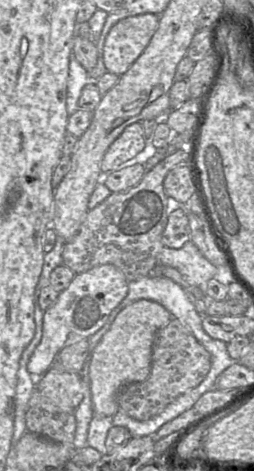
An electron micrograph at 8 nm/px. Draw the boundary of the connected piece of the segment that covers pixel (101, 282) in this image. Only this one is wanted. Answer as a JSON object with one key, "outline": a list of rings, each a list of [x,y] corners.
{"outline":[[[113,264],[96,266],[76,274],[70,285],[59,293],[56,302],[44,311],[41,341],[27,365],[29,374],[45,373],[56,361],[58,353],[77,340],[89,338],[103,327],[110,313],[124,300],[129,281]]]}

